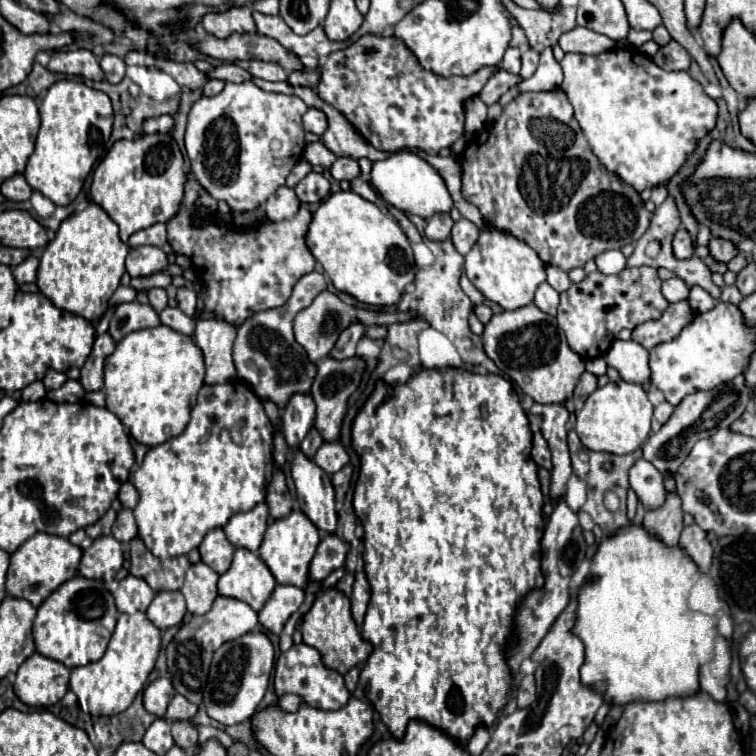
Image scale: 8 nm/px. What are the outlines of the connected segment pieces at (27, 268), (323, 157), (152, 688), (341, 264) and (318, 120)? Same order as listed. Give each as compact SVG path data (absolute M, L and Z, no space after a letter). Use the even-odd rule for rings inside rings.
M33 255L33 257L27 257L21 265L15 265L13 267L13 277L19 285L23 283L35 283L35 275L37 275L37 267L39 267L39 259Z
M317 141L317 143L309 143L309 145L305 147L303 157L305 157L311 165L323 165L323 167L331 167L333 161L337 159L335 153L331 153L321 141Z
M159 677L159 679L151 681L147 685L147 689L143 691L143 705L149 713L153 713L157 717L163 717L173 693L175 691L173 691L171 681L167 677Z
M353 191L331 193L319 205L307 229L305 243L335 289L345 291L367 305L397 305L405 287L415 277L413 251L399 223L375 203Z
M309 107L309 111L303 115L303 127L305 127L305 131L311 131L315 135L325 133L325 129L327 129L325 113L315 107Z

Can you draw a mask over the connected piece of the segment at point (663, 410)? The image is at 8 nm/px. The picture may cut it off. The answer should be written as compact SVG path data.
M661 401L657 407L655 407L655 413L653 413L653 423L651 423L651 431L659 431L661 425L671 417L673 413L673 405L669 405L669 401Z

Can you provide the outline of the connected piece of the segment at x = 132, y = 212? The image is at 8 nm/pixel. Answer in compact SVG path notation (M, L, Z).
M141 133L135 139L119 139L93 171L91 199L101 205L119 225L121 241L127 241L139 229L165 223L177 213L183 199L183 153L169 133Z

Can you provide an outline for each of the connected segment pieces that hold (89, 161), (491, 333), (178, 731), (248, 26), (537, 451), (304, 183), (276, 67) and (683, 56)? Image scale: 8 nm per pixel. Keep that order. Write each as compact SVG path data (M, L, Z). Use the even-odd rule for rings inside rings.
M61 79L41 97L39 113L41 129L23 175L35 191L41 191L55 205L69 205L79 195L95 161L105 151L113 125L113 107L103 91L91 89L81 81Z
M533 303L493 315L485 325L483 345L495 365L537 403L563 405L573 395L573 389L585 371L585 361L569 349L565 333L559 329L555 317L541 313Z
M173 721L171 723L171 735L177 747L191 753L197 747L197 729L189 721Z
M243 5L241 9L227 9L225 13L207 13L201 19L201 25L215 37L229 37L229 33L255 33L249 5Z
M541 431L533 433L533 451L531 451L531 457L533 457L533 461L539 467L545 467L545 469L551 469L553 467L553 463L551 463L551 451L549 451L547 441L541 435Z
M309 173L295 185L295 193L301 203L319 203L329 195L329 181L319 173Z
M237 61L243 69L247 69L253 77L265 79L265 81L285 81L287 71L279 63L267 63L267 61Z
M669 41L665 47L661 47L657 51L657 55L653 57L653 61L659 67L663 67L665 71L681 71L681 69L689 69L691 55L677 41Z

